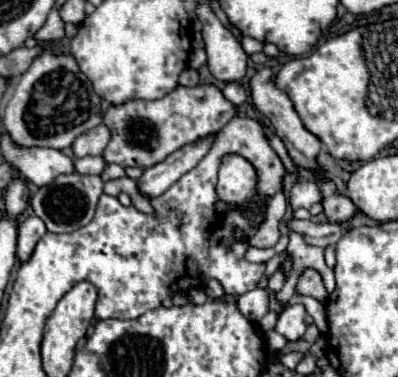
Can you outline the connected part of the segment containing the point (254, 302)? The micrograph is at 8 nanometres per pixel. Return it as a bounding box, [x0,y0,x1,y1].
[236,288,268,324]

